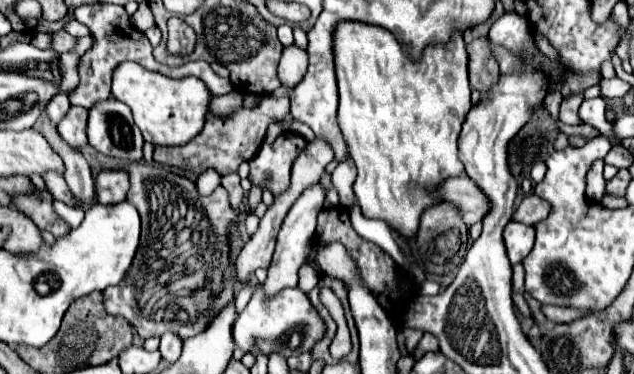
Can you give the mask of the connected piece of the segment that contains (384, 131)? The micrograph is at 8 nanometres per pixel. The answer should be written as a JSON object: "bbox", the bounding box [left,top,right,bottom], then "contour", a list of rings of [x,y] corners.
{"bbox":[334,23,472,239],"contour":[[[340,23],[334,31],[334,55],[340,89],[338,125],[358,167],[354,193],[362,207],[362,215],[368,219],[382,219],[402,237],[410,239],[418,231],[420,215],[430,205],[438,203],[438,199],[430,197],[430,191],[444,183],[444,179],[458,177],[464,171],[458,159],[456,141],[472,103],[468,85],[468,55],[462,35],[456,33],[452,43],[424,49],[422,57],[412,61],[390,31],[366,23]]]}

